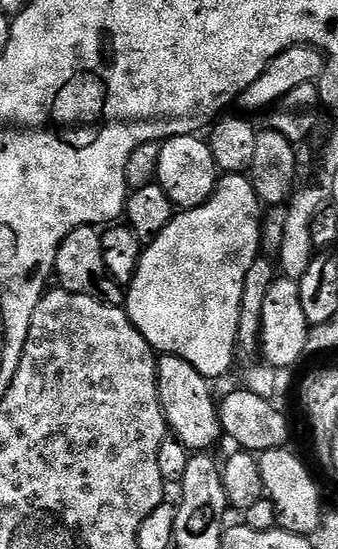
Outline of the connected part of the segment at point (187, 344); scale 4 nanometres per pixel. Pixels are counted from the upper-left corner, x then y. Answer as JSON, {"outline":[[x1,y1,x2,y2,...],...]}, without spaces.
{"outline":[[223,174,218,181,218,188,212,193,212,197,204,205,200,205,191,211,179,210,155,239,149,240,145,244,142,256,140,257,140,265,136,269,136,273,132,277,128,290,124,295,124,310,126,316,132,321,132,325,140,334,150,342,150,346,155,352,164,355,175,355,176,357,184,357,184,361,188,361,188,365,192,365,192,369,196,369,203,377,211,381,217,381,221,375,226,375,230,371,230,366,234,363,234,351,239,350,237,341,237,326,240,324,241,298,244,292,244,281,248,274,248,269,260,257,262,246,262,225,264,220,264,204,259,199,256,189,251,185,249,178,245,174,231,175]]}

